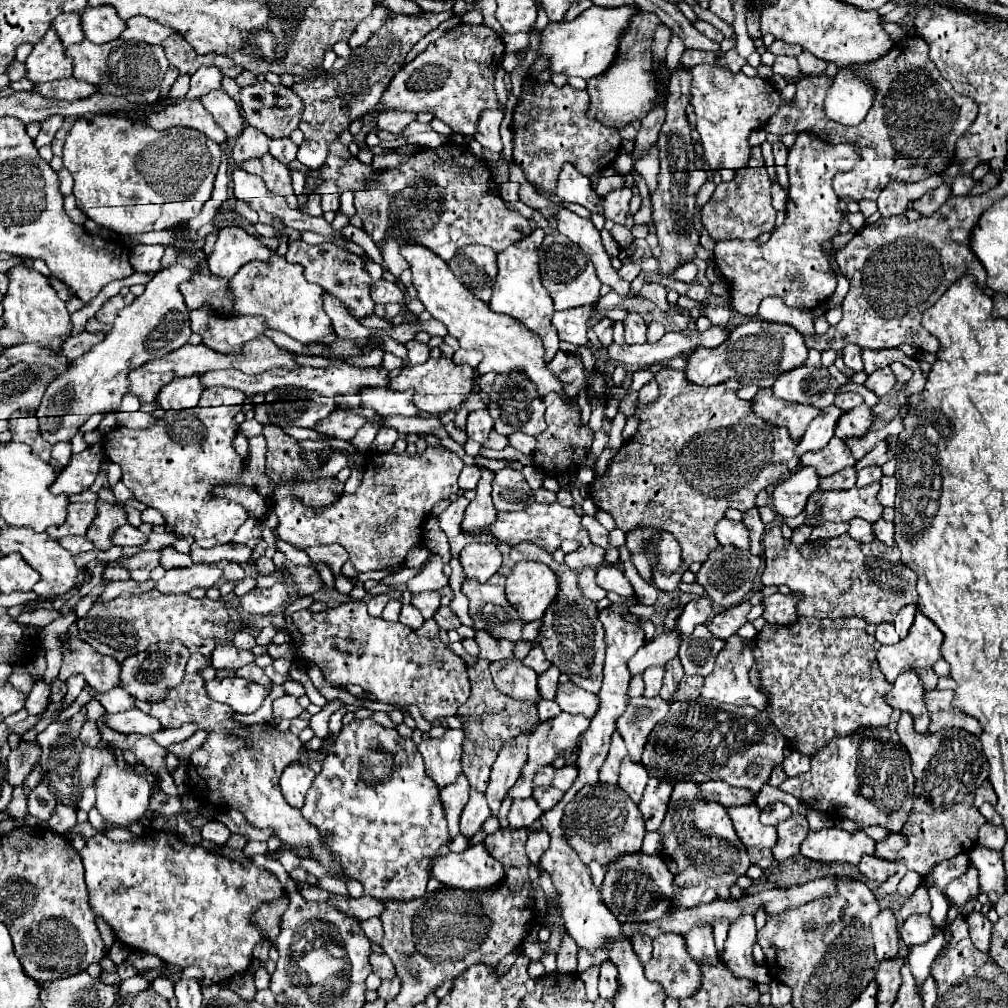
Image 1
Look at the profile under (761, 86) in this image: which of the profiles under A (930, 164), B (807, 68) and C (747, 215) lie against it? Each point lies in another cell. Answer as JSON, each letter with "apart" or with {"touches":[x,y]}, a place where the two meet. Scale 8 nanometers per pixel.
{"A":{"touches":[776,112]},"B":"apart","C":{"touches":[748,161]}}

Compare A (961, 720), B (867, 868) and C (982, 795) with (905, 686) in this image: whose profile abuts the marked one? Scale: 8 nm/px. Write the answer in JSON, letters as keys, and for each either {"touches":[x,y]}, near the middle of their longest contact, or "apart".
{"A":{"touches":[926,710]},"B":"apart","C":"apart"}

